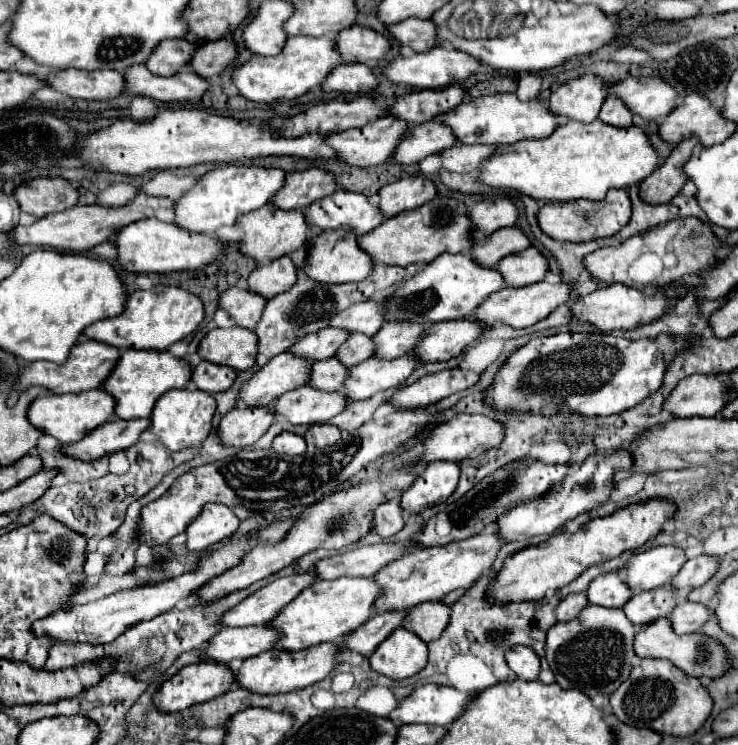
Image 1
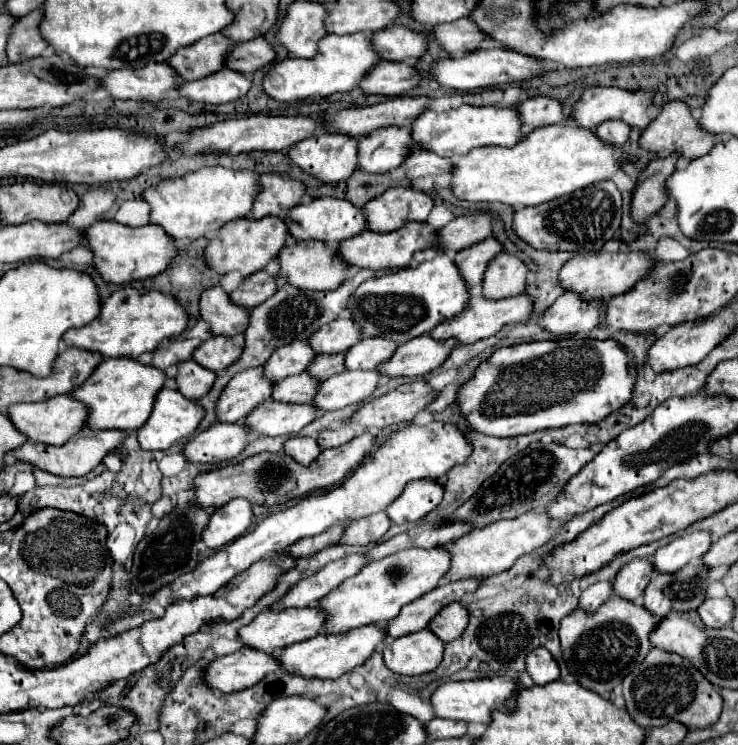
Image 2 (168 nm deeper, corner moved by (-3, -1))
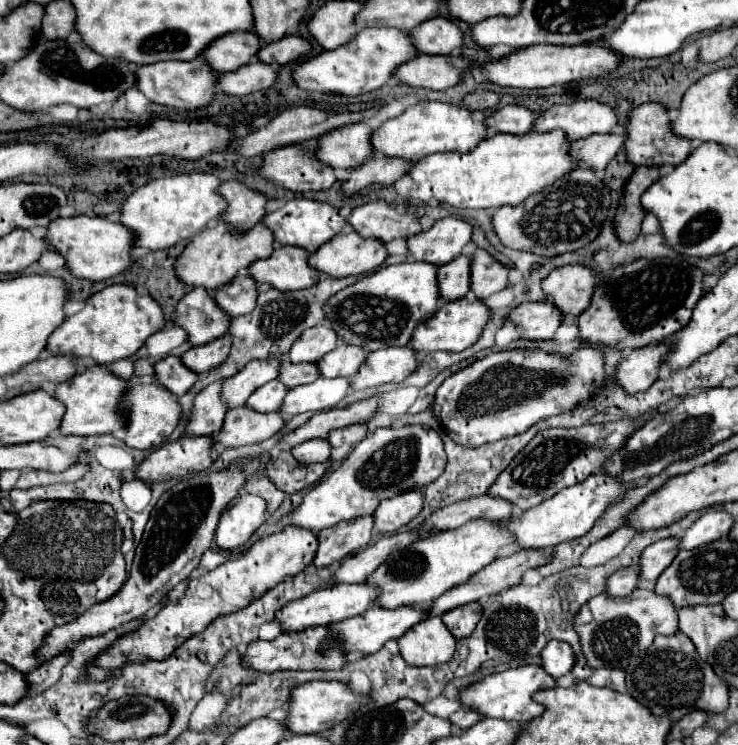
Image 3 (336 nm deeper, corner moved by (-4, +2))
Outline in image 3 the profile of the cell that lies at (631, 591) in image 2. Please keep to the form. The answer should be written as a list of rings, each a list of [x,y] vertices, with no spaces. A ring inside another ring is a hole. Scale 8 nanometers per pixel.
[[[665,538],[647,546],[641,556],[641,578],[657,580],[679,552],[679,538]]]

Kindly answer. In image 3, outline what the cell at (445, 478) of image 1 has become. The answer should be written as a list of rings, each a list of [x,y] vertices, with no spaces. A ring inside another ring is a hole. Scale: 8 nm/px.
[[[419,490],[403,492],[395,498],[383,500],[377,506],[377,512],[373,514],[375,530],[381,534],[395,532],[397,528],[407,526],[423,508],[423,494]]]

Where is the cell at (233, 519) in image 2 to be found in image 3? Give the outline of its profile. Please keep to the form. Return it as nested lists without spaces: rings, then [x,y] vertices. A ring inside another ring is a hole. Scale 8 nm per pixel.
[[[239,494],[223,512],[215,536],[215,544],[223,550],[241,548],[249,542],[251,534],[265,522],[267,504],[253,494]]]

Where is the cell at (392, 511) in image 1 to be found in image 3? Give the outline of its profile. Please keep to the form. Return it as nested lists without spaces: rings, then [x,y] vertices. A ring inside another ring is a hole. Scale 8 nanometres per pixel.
[[[357,518],[349,522],[335,524],[333,528],[321,530],[321,544],[315,554],[313,564],[317,568],[327,568],[333,562],[341,562],[351,552],[357,552],[367,546],[369,538],[373,534],[373,518]]]

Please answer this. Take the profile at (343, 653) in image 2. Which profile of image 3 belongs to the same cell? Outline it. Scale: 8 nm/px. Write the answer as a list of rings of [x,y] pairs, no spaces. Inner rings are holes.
[[[371,606],[361,616],[353,616],[349,620],[331,624],[331,630],[333,630],[335,638],[341,638],[345,642],[347,654],[351,654],[355,650],[361,650],[363,654],[375,654],[377,650],[383,648],[383,644],[387,640],[401,638],[409,628],[413,628],[413,624],[419,624],[427,616],[429,616],[429,608],[405,608],[405,606],[401,606],[401,608],[389,610],[389,608],[381,608],[381,606]]]

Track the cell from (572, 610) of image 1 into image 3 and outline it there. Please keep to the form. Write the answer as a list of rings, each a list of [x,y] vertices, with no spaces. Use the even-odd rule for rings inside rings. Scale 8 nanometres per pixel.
[[[629,566],[611,574],[607,580],[607,594],[629,596],[629,592],[633,592],[639,586],[639,572],[641,570],[637,566]]]

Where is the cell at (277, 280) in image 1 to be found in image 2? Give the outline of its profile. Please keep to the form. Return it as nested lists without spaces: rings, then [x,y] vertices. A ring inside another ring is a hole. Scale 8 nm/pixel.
[[[256,271],[250,277],[246,277],[240,283],[240,287],[230,293],[230,297],[234,303],[246,309],[252,309],[264,303],[266,299],[270,299],[276,293],[276,289],[278,289],[278,283],[274,275],[268,275],[266,271]]]

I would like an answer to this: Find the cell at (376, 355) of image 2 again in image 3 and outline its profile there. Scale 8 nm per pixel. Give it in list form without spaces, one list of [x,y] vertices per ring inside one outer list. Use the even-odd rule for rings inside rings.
[[[339,344],[329,356],[323,356],[317,362],[321,378],[349,378],[357,372],[357,368],[365,362],[365,350],[349,344]]]

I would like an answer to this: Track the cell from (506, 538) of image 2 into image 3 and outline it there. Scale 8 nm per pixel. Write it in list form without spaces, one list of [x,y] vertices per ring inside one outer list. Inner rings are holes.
[[[597,472],[591,474],[587,480],[583,480],[581,484],[561,490],[553,498],[545,500],[545,504],[521,512],[507,526],[517,536],[517,544],[521,548],[553,548],[561,542],[571,542],[587,534],[609,506],[623,500],[627,490],[629,484],[625,484],[621,478],[605,472]]]

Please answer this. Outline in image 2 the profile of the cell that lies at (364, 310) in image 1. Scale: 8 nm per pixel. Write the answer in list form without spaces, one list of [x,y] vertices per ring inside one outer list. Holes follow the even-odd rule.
[[[340,317],[316,331],[310,337],[310,345],[318,353],[336,353],[336,351],[348,351],[352,345],[360,343],[364,335],[360,335],[360,329],[356,323],[352,323],[352,317]]]

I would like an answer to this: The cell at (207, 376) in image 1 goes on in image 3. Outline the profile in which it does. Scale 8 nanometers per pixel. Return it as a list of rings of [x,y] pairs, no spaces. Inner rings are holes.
[[[167,356],[155,364],[155,376],[163,388],[175,396],[183,396],[199,376],[191,372],[177,356]]]

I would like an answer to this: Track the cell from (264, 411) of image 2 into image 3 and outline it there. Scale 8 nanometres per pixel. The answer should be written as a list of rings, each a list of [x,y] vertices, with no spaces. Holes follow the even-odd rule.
[[[247,406],[227,410],[223,426],[219,432],[211,434],[215,446],[235,448],[245,444],[263,442],[279,432],[279,428],[287,422],[287,416],[271,412],[271,414],[257,414]]]

